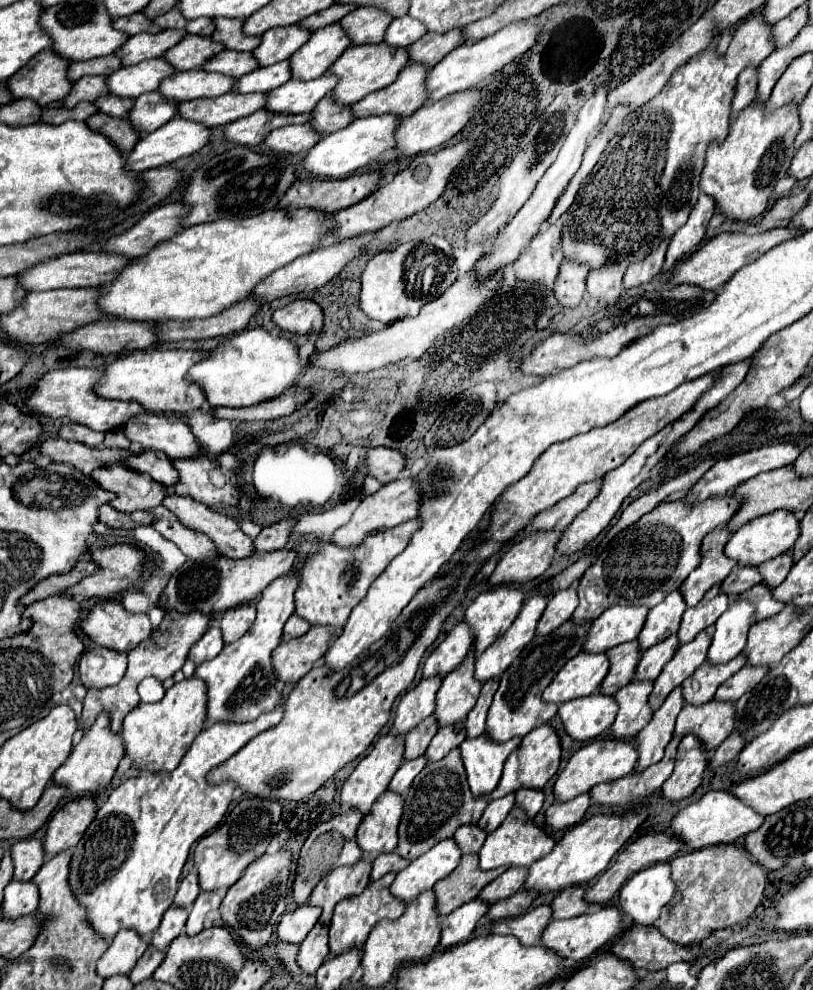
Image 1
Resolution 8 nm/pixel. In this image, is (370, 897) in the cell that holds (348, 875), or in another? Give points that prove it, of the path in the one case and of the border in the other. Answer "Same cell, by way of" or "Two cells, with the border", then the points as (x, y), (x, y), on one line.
Two cells, with the border (329, 924), (331, 923), (335, 906), (345, 898), (358, 896), (364, 891), (366, 885), (371, 880)

